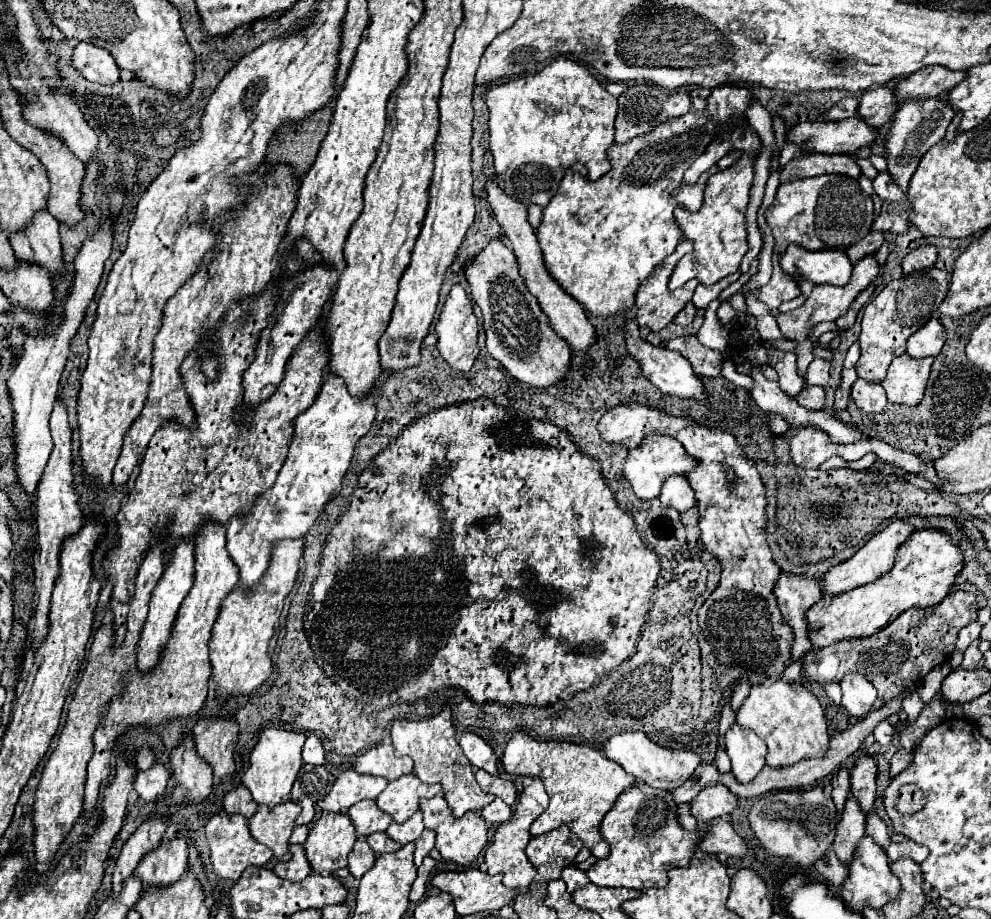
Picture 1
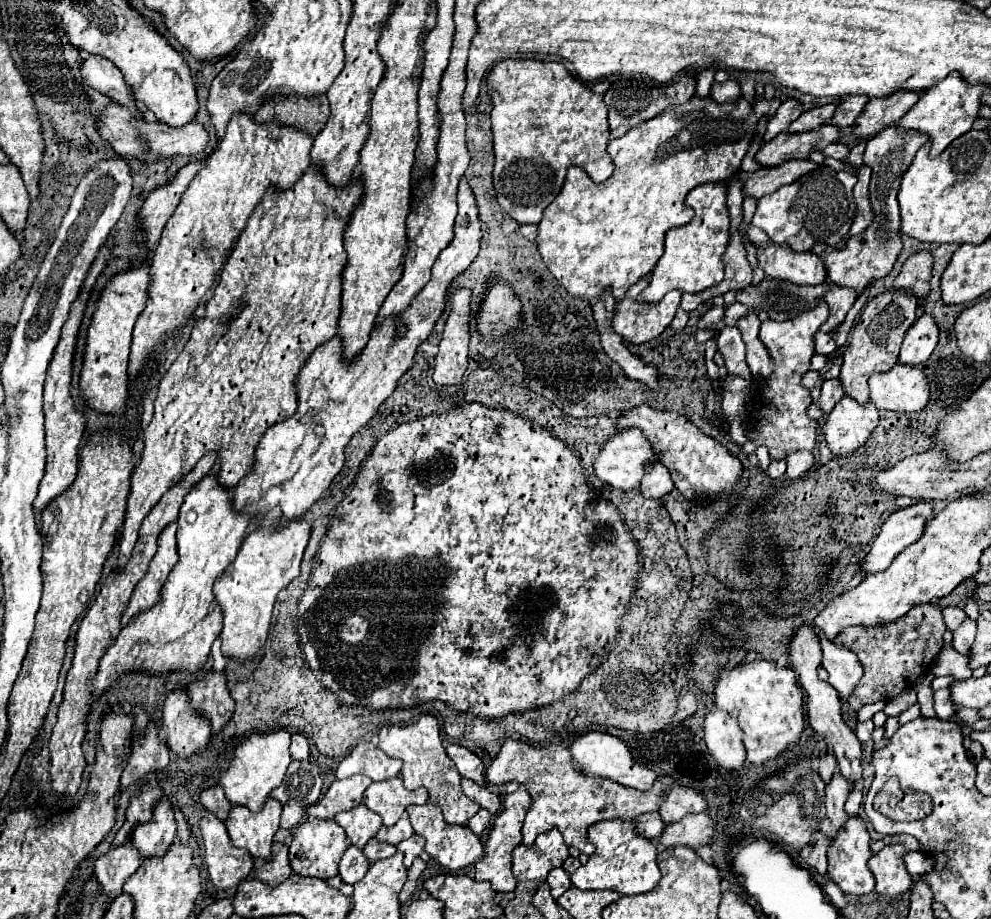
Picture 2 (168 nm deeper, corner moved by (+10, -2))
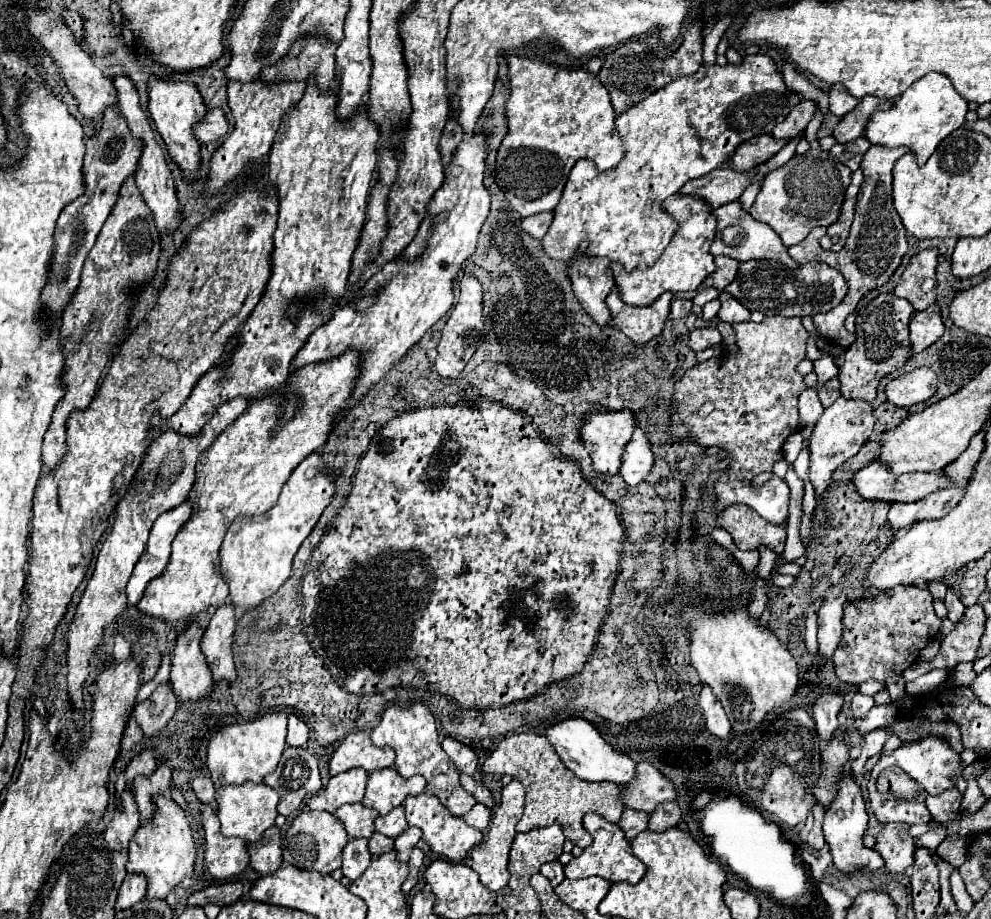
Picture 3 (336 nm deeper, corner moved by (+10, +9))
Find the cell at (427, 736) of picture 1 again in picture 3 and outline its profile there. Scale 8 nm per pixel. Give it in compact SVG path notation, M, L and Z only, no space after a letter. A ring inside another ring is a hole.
M392 704L382 714L380 724L372 730L370 740L374 746L390 746L396 752L394 766L402 778L422 774L426 778L428 792L432 792L450 810L452 816L464 816L476 804L476 798L466 794L466 790L462 790L458 782L458 770L450 762L450 758L446 758L446 752L440 746L436 720L424 704L410 704L410 706Z

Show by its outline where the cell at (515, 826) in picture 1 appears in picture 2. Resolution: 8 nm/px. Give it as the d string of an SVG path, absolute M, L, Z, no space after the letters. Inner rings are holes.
M520 785L518 791L510 793L504 799L502 811L494 817L492 829L484 843L484 857L480 861L476 861L476 865L474 865L476 879L490 881L494 891L514 891L516 889L516 877L512 873L512 851L522 841L522 825L524 825L524 817L528 813L528 809L530 809L530 795L524 789L524 785Z

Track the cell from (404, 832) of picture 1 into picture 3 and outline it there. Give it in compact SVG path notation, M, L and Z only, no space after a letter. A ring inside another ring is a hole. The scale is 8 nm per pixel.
M402 806L394 808L394 810L392 810L390 814L386 814L386 816L378 816L374 824L376 824L376 832L380 832L380 834L384 834L384 836L390 836L390 838L400 836L400 834L408 828L408 822L406 822L406 818L404 818L404 808L402 808Z

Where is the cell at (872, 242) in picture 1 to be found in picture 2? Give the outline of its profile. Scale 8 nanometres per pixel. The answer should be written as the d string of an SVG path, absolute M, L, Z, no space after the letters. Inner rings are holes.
M894 125L882 129L882 133L874 135L866 143L864 151L864 165L872 169L872 181L870 181L870 201L874 209L874 221L866 229L866 233L852 235L846 243L844 249L830 247L826 243L818 243L812 247L812 251L824 259L826 271L828 271L828 281L842 285L842 287L852 287L858 289L856 293L860 295L866 285L872 281L886 277L890 273L898 253L902 251L902 239L900 239L900 211L898 211L898 187L902 181L902 173L910 167L916 151L928 141L926 133L910 133L910 137L898 137L898 129Z

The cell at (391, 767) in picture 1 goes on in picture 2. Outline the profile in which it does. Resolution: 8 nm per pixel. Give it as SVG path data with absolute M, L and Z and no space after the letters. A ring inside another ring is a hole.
M362 741L338 765L336 777L346 779L362 773L362 775L368 775L372 781L384 781L394 775L400 775L400 767L402 767L402 761L384 755L374 743Z

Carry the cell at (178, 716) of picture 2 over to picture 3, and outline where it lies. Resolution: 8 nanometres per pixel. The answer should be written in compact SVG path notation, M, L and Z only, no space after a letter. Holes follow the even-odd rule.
M192 622L178 636L174 648L170 686L174 688L178 698L188 702L202 700L214 684L214 680L210 678L210 668L206 666L206 658L200 650L202 636L204 628L200 626L200 622Z

